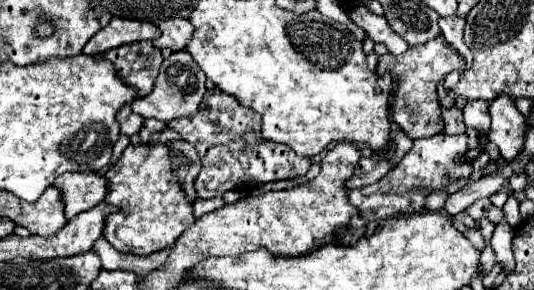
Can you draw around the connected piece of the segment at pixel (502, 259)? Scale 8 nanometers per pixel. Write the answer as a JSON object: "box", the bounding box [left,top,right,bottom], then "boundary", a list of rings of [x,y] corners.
{"box":[490,220,515,274],"boundary":[[[502,220],[500,224],[496,224],[496,230],[490,238],[490,246],[494,250],[494,256],[496,256],[496,262],[502,266],[502,271],[506,274],[513,272],[515,268],[514,256],[512,256],[512,226]]]}

